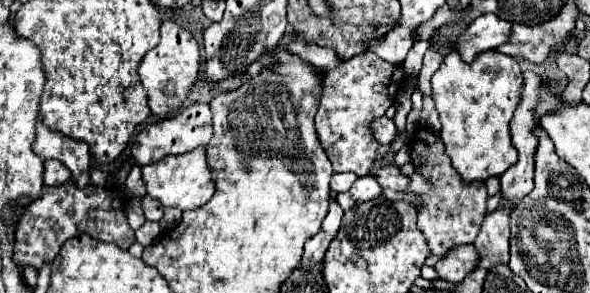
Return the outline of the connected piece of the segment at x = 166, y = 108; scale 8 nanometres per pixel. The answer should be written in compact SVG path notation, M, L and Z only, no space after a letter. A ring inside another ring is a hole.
M165 21L161 25L159 45L153 47L139 63L139 77L147 91L147 101L153 115L171 115L181 107L183 99L199 79L199 65L201 65L201 55L193 35L183 27L179 27L177 23Z

